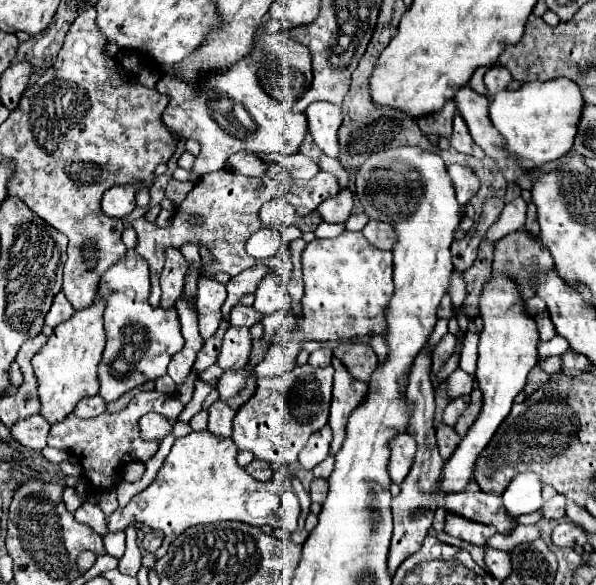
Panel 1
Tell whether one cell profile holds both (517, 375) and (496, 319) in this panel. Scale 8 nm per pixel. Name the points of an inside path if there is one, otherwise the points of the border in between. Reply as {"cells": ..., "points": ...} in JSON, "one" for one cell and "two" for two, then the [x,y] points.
{"cells":"one","points":[[498,350]]}

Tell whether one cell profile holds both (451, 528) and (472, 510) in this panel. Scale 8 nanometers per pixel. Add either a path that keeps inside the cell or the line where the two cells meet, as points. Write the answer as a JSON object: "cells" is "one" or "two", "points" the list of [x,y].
{"cells":"two","points":[[448,513],[457,516],[462,516],[467,520],[472,520],[473,522],[478,522],[479,524],[493,525],[495,528],[497,528],[498,533]]}

